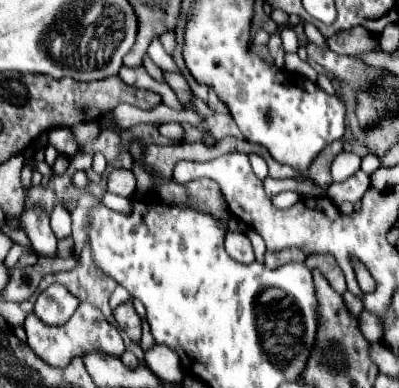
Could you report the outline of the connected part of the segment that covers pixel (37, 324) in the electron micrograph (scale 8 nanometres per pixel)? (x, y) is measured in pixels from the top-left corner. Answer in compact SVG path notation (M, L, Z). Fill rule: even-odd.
M80 303L78 311L72 315L72 319L64 325L46 325L40 321L34 313L30 313L24 321L26 337L28 337L28 347L48 365L64 369L74 357L82 357L86 353L102 353L102 355L112 355L112 357L122 357L124 353L124 341L114 325L106 321L106 317L100 313L98 307L90 303Z

